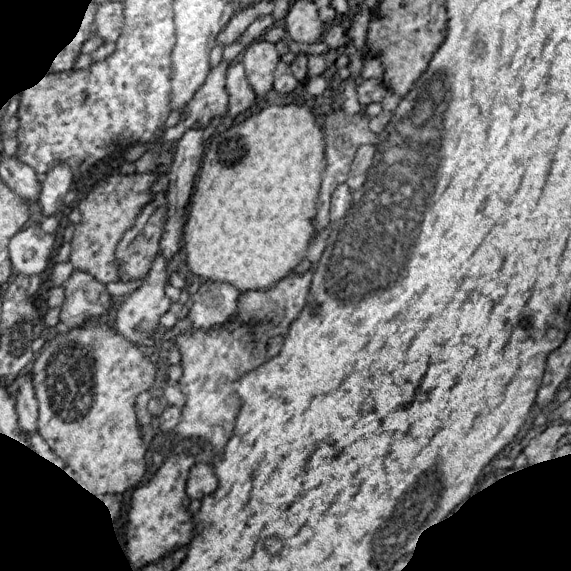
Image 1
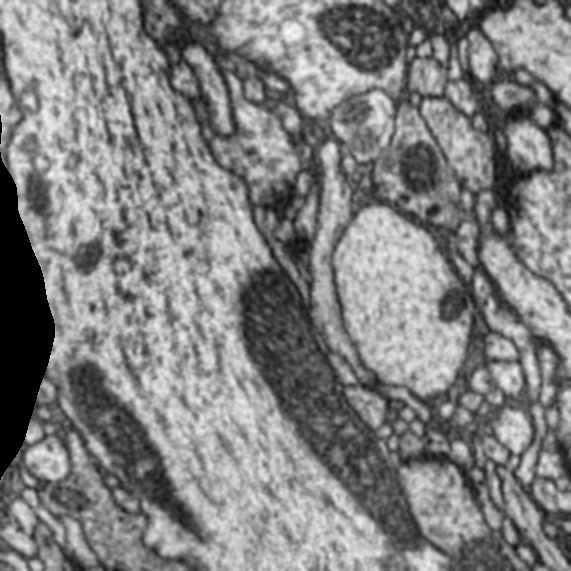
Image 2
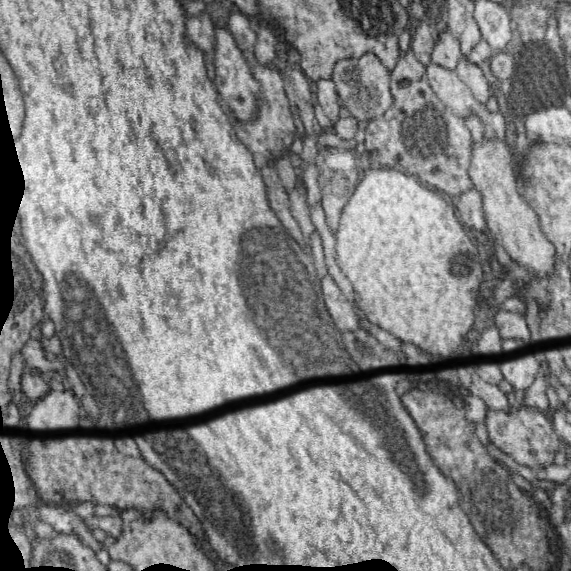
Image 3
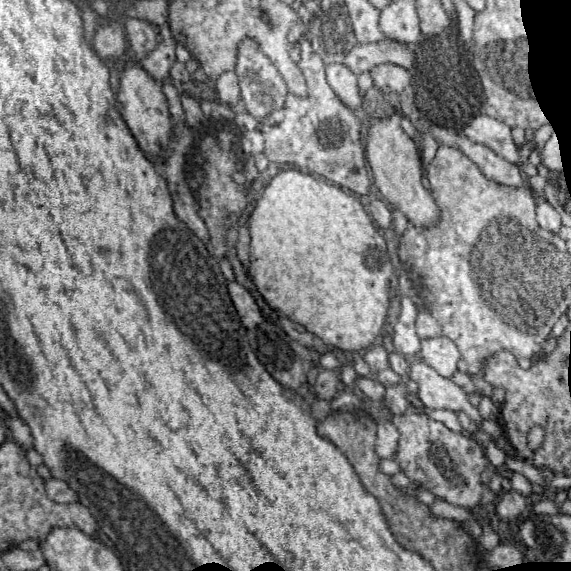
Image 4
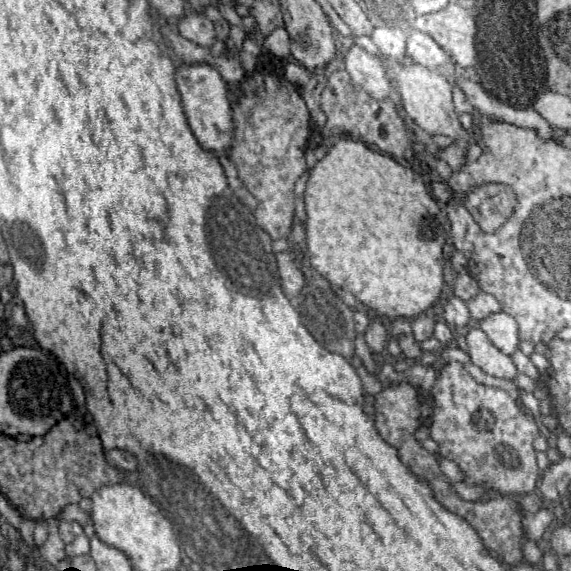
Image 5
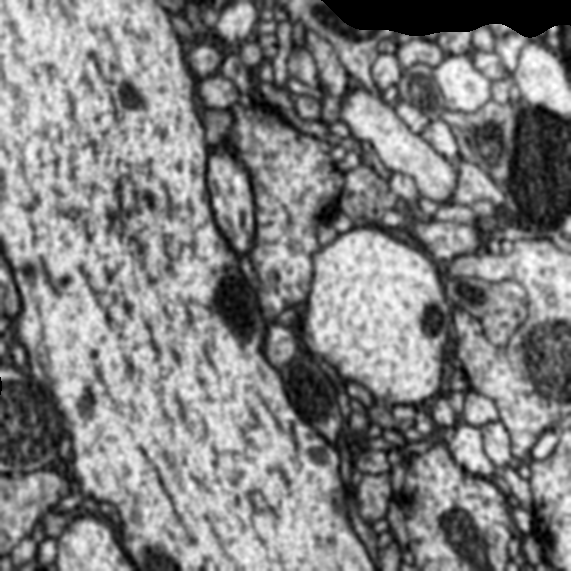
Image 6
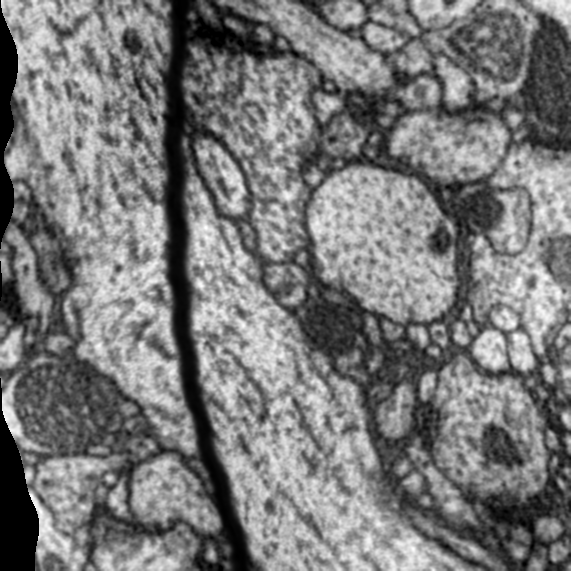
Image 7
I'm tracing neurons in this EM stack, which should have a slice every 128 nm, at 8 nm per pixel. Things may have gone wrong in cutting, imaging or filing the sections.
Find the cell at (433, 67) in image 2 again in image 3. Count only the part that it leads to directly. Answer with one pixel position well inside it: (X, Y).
(447, 53)

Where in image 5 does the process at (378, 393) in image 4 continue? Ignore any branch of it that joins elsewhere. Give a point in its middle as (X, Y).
(411, 349)

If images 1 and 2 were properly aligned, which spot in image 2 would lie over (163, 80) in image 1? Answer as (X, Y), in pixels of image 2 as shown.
(544, 282)

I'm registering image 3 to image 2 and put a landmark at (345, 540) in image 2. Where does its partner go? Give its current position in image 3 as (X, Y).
(352, 477)

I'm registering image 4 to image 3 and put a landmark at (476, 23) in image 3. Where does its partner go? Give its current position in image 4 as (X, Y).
(378, 28)

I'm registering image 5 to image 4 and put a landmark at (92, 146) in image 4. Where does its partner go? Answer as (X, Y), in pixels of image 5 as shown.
(146, 111)

